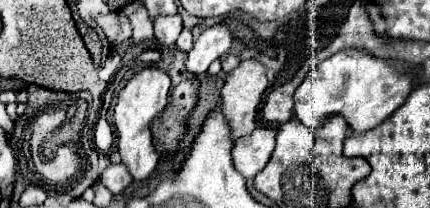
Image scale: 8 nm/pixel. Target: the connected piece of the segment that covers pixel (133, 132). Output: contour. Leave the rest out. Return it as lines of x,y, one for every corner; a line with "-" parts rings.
145,68
141,72
137,72
117,96
117,104
115,104
115,112
113,112
115,130
119,136
117,138
117,150
119,150
121,160
127,164
127,168
135,180
145,180
155,170
155,166
159,162
159,154
153,146
151,122
167,106
169,88
171,88
171,80
163,70

